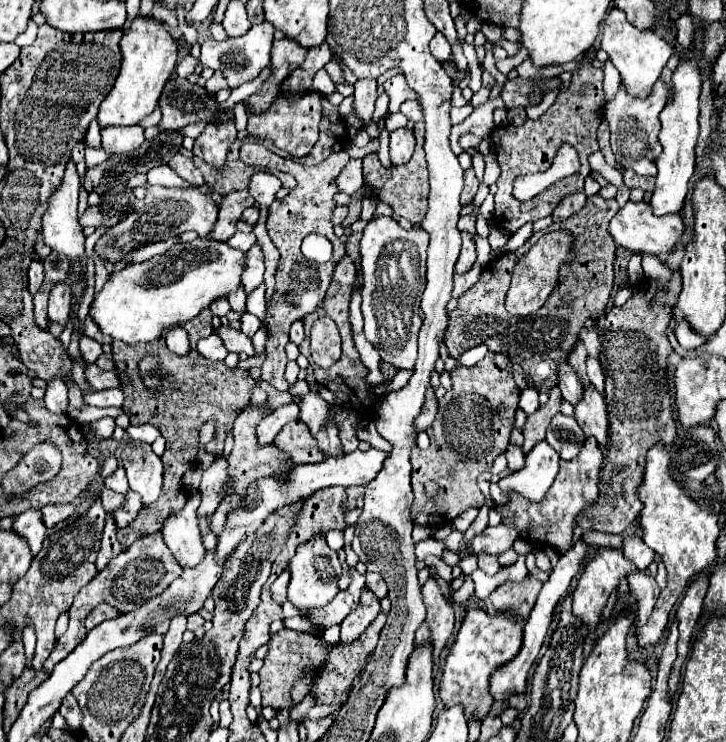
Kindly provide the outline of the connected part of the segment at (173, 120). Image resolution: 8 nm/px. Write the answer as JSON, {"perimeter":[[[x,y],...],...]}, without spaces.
{"perimeter":[[[188,78],[168,80],[158,100],[162,120],[158,126],[145,129],[146,140],[153,140],[162,130],[182,130],[188,124],[214,120],[216,100],[210,100],[204,88],[190,84]]]}

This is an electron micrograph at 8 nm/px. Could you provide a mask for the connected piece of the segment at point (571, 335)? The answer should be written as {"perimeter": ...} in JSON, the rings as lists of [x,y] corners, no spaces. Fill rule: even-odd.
{"perimeter":[[[590,196],[588,204],[572,214],[568,220],[572,220],[572,234],[574,234],[574,258],[572,258],[572,286],[560,286],[560,322],[548,320],[542,316],[530,316],[530,318],[516,318],[506,312],[504,298],[506,290],[510,286],[510,276],[514,264],[526,254],[530,246],[536,244],[540,236],[544,236],[550,230],[562,228],[560,224],[536,232],[522,248],[516,252],[510,252],[506,256],[496,258],[488,264],[488,268],[482,272],[480,280],[466,290],[458,298],[458,306],[454,312],[448,314],[448,326],[444,334],[444,344],[448,346],[448,354],[452,358],[458,358],[462,352],[482,344],[484,340],[492,340],[492,350],[506,354],[512,368],[514,368],[514,382],[518,388],[536,388],[538,392],[548,392],[552,386],[556,386],[558,378],[558,364],[566,362],[568,350],[572,350],[574,342],[578,340],[578,334],[584,326],[584,322],[600,320],[604,316],[604,310],[610,304],[610,290],[614,284],[614,252],[616,242],[610,238],[608,224],[612,216],[618,212],[618,202],[604,200],[602,196]]]}

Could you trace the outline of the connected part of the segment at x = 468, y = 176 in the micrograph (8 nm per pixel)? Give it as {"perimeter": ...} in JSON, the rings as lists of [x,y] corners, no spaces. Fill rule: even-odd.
{"perimeter":[[[468,168],[464,172],[464,190],[462,190],[462,196],[460,196],[460,202],[464,206],[468,206],[474,200],[476,192],[478,192],[478,186],[480,186],[480,182],[478,182],[478,178],[474,174],[474,168]]]}

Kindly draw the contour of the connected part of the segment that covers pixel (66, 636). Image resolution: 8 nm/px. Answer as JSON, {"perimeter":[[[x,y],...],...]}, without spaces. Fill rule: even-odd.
{"perimeter":[[[160,534],[138,538],[128,550],[120,552],[112,562],[108,562],[108,566],[102,572],[98,572],[98,576],[88,586],[84,586],[84,590],[80,590],[80,594],[74,598],[74,604],[68,610],[70,614],[68,630],[56,640],[52,654],[44,662],[44,668],[52,672],[54,666],[60,660],[64,660],[86,638],[88,631],[84,628],[84,620],[92,608],[106,602],[118,608],[120,614],[132,612],[136,610],[136,606],[140,606],[140,602],[146,602],[148,598],[154,598],[156,594],[160,594],[164,586],[168,586],[176,576],[180,576],[180,570],[182,570],[180,564],[176,562],[176,558],[172,558],[172,552],[164,546],[164,540],[160,538]]]}

